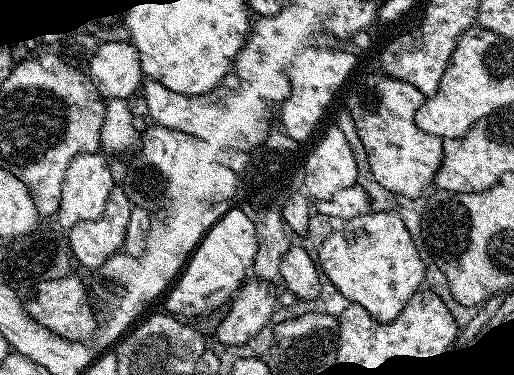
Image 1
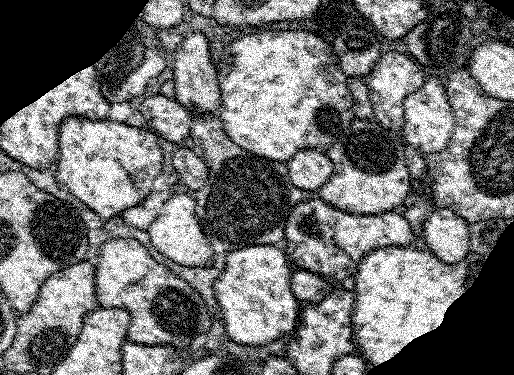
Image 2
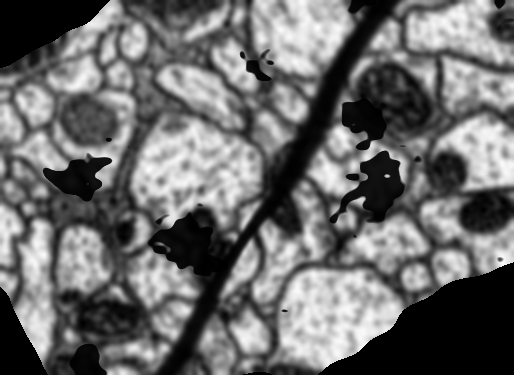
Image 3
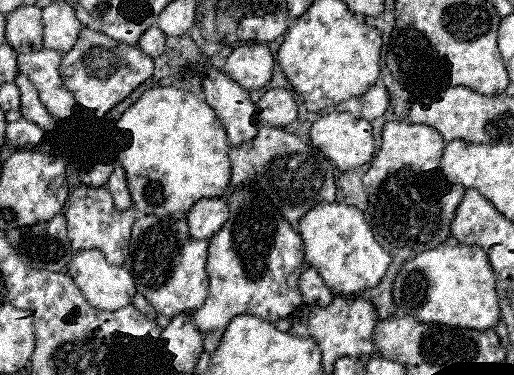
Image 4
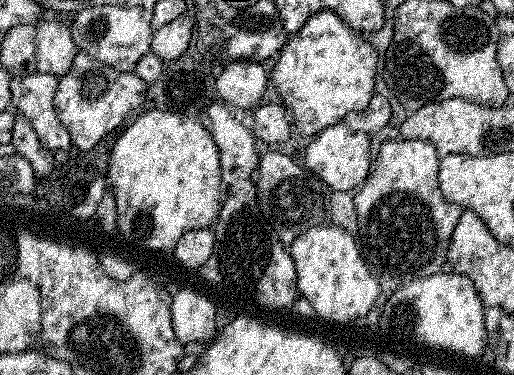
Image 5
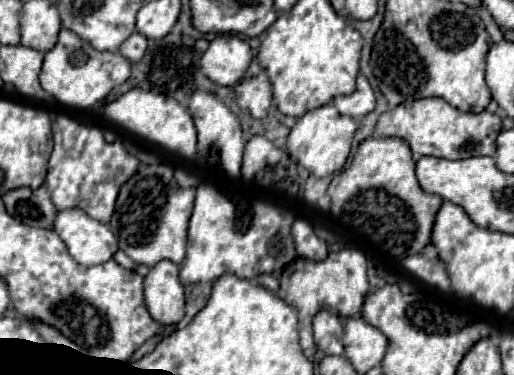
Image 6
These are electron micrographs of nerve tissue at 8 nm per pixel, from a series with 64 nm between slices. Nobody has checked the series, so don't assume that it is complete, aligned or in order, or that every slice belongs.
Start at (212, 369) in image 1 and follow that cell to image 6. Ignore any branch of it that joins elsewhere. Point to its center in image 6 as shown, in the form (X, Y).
(132, 48)

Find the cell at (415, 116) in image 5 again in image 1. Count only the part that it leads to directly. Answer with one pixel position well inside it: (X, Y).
(507, 139)

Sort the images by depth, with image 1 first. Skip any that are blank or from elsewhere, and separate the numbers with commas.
1, 2, 3, 4, 5, 6

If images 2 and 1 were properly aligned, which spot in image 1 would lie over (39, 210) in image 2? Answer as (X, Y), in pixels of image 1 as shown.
(455, 253)

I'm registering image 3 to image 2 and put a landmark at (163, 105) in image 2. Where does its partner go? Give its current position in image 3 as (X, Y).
(223, 58)

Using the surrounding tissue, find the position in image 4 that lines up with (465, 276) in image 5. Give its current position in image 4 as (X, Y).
(474, 249)

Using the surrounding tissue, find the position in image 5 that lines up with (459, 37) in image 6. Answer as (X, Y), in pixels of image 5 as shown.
(473, 43)

